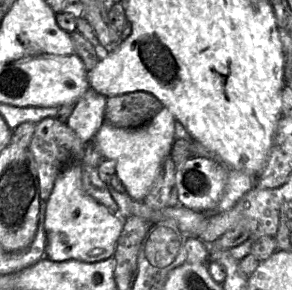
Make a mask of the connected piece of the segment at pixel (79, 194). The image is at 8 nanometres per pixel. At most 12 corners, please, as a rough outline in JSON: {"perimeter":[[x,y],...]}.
{"perimeter":[[68,164],[47,201],[50,260],[115,254],[123,219]]}

